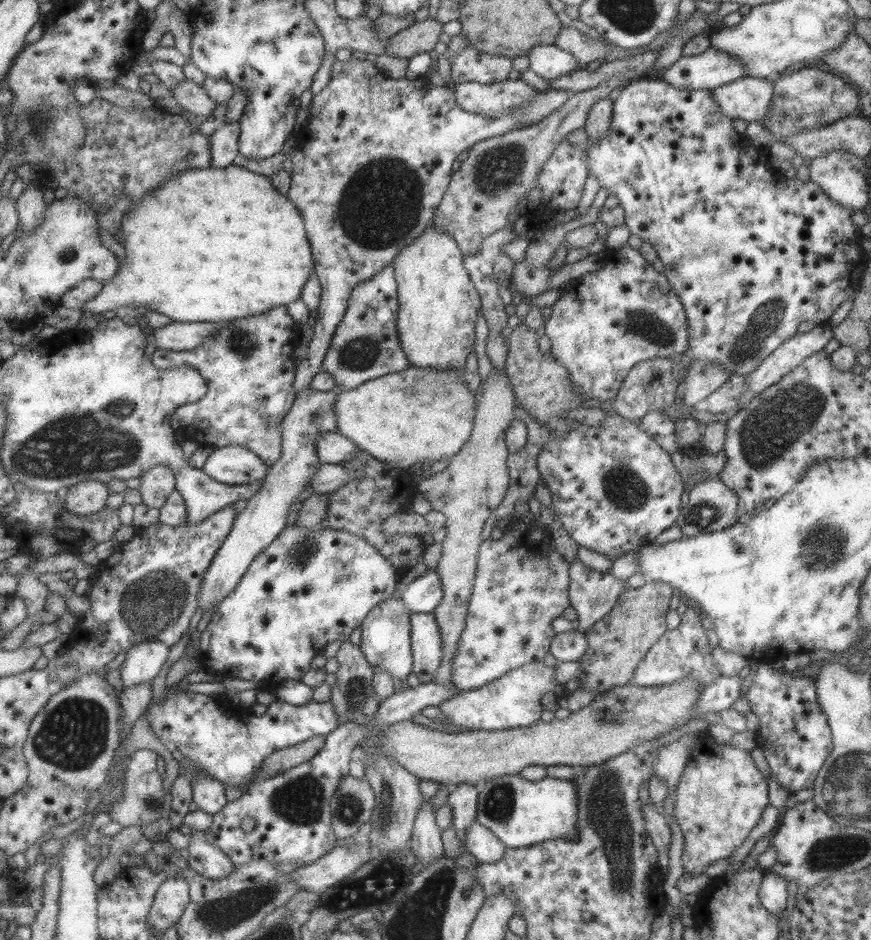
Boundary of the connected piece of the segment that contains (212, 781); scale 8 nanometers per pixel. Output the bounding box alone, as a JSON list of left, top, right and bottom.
[190,774,226,815]

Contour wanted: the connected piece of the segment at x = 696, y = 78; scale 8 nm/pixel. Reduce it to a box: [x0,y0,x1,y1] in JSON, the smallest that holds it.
[661,46,745,91]

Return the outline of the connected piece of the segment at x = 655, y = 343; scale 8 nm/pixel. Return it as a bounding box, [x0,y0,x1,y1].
[540,244,687,401]

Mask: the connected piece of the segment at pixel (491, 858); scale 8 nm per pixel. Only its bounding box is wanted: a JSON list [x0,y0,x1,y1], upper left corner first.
[464,820,506,863]

